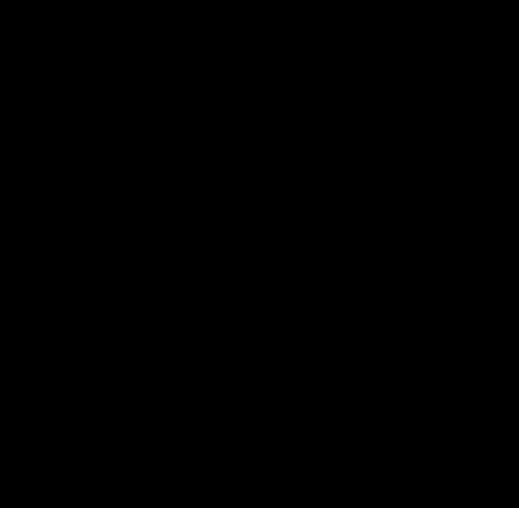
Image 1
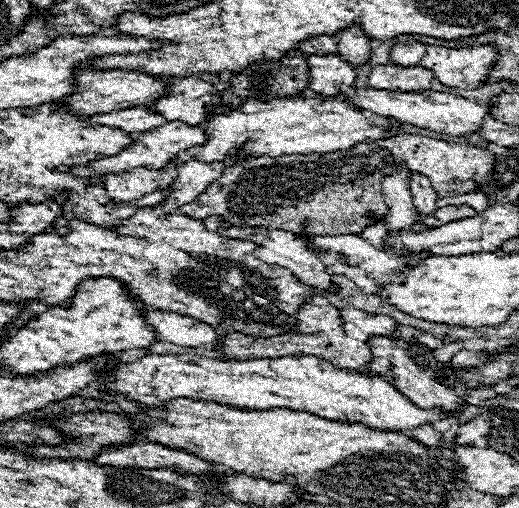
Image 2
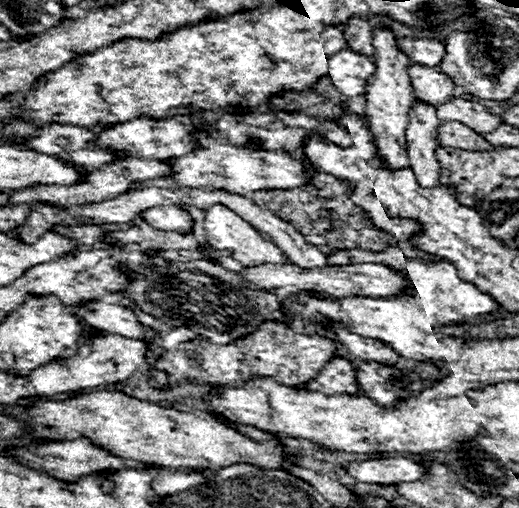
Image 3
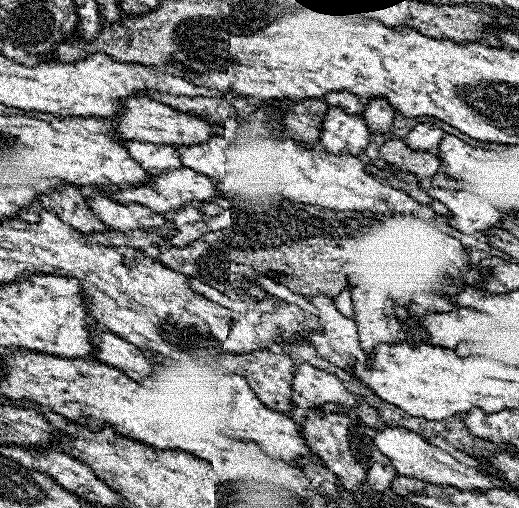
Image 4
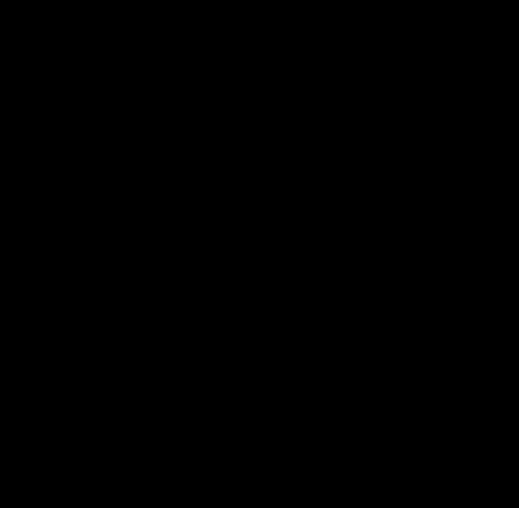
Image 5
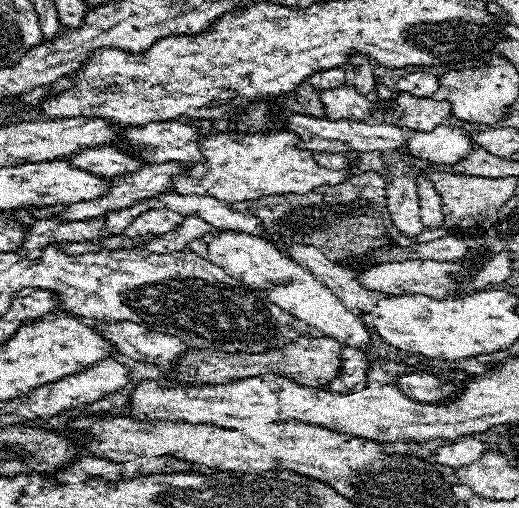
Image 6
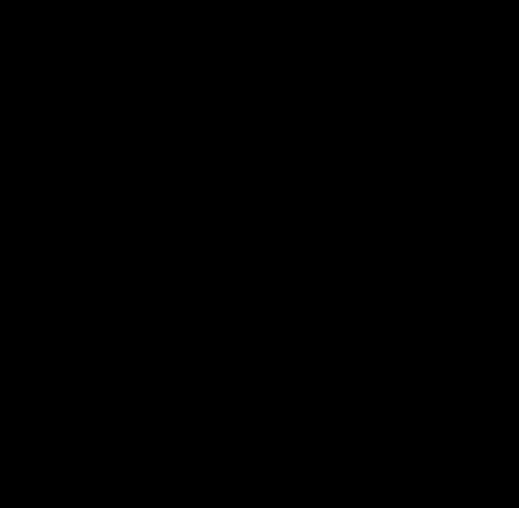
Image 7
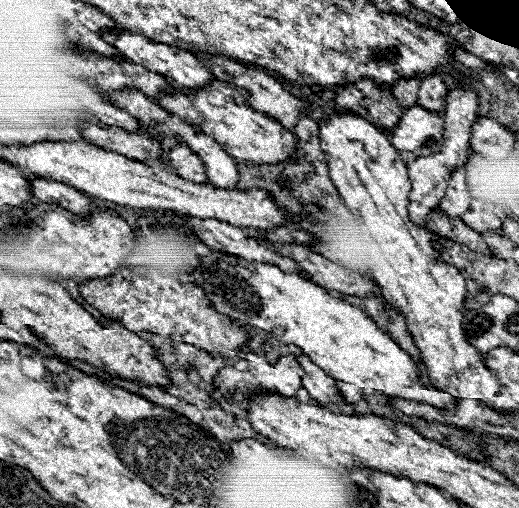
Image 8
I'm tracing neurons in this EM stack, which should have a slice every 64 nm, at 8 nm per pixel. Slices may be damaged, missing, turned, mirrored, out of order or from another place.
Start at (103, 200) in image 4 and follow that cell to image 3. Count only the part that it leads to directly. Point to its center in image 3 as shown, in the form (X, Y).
(165, 218)

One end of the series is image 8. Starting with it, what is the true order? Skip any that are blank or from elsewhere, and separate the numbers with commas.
8, 3, 6, 2, 4

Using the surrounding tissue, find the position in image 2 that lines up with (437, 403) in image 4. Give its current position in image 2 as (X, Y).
(494, 309)

